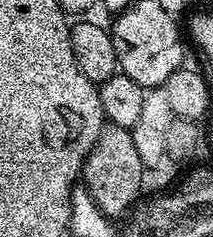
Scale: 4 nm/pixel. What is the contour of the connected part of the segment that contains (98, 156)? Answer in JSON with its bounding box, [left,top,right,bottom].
[81,124,145,220]

